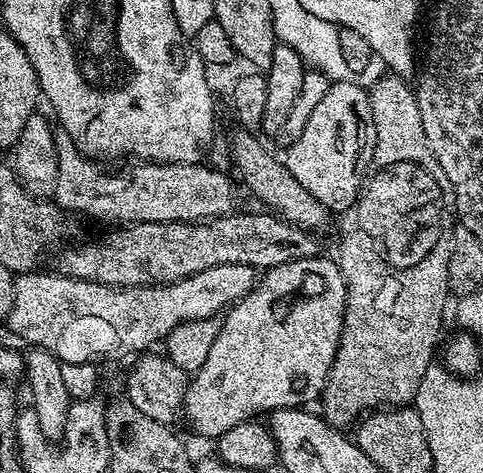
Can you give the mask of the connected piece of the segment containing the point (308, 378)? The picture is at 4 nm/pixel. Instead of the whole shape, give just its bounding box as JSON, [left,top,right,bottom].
[183,257,347,441]

